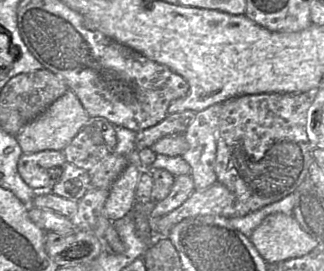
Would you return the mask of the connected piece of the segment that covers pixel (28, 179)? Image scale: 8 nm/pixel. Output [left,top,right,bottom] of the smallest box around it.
[17,151,65,192]

